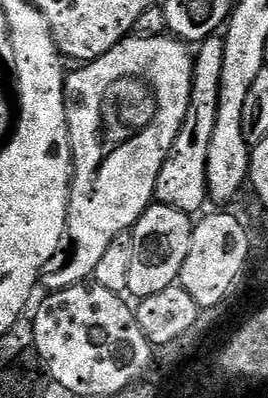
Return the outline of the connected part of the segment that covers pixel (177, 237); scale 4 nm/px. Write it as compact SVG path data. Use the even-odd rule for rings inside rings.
M160 203L149 205L147 211L139 215L131 230L133 250L131 268L127 270L127 293L130 298L156 295L158 291L167 291L167 287L178 284L187 251L191 251L194 224L194 218L190 214Z

